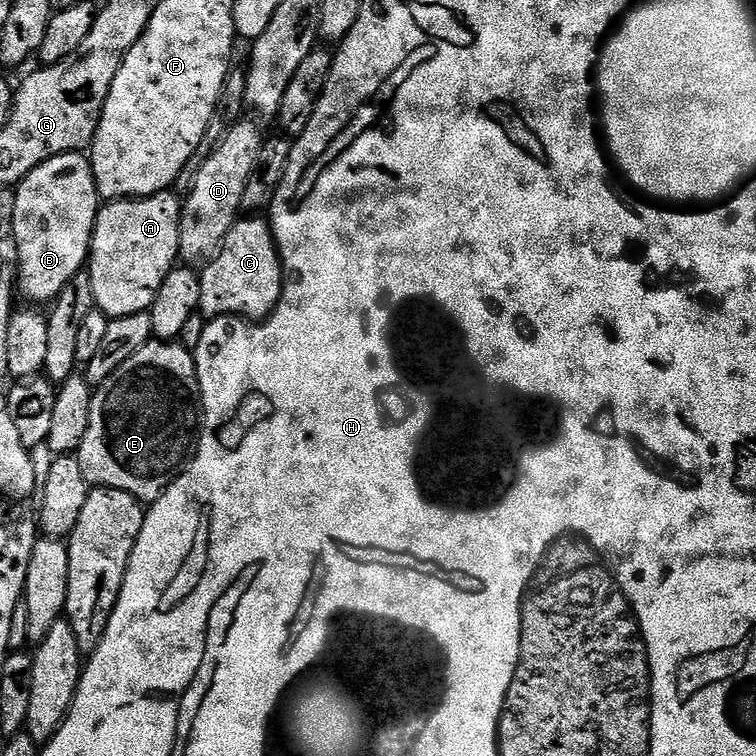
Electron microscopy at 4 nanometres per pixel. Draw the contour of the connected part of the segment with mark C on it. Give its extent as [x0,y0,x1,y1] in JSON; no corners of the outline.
[198,214,286,322]

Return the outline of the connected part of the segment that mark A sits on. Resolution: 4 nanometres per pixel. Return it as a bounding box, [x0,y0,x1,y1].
[86,190,181,320]

